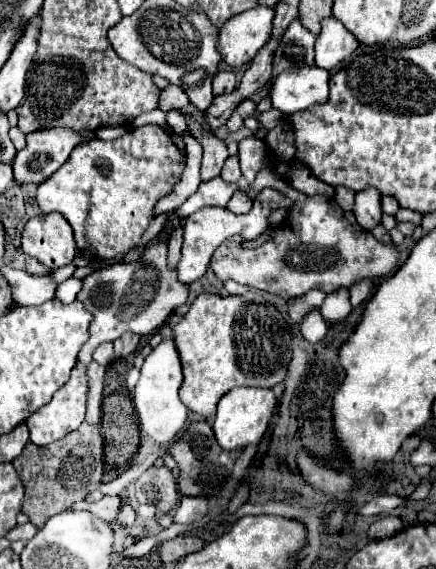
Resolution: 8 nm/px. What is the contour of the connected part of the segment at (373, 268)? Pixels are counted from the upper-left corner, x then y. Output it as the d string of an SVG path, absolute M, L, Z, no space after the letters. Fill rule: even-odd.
M263 167L243 193L249 199L255 199L263 189L275 189L287 199L293 199L287 221L275 227L271 237L255 249L241 247L243 239L239 235L219 245L213 253L211 269L221 283L233 279L241 285L279 295L287 301L301 297L311 289L321 289L329 295L341 287L349 289L353 283L365 279L389 277L395 271L399 259L397 245L383 245L371 233L361 231L353 213L345 213L331 197L303 195L269 171L269 167Z

